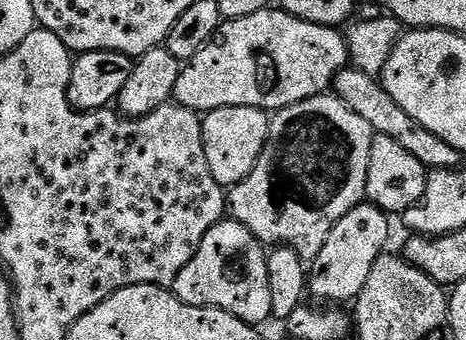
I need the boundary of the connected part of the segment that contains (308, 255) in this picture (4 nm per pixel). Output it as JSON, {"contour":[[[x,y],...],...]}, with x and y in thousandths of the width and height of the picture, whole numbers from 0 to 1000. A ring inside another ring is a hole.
{"contour":[[[721,279],[670,285],[614,321],[597,321],[577,362],[573,421],[530,518],[487,568],[487,615],[498,647],[511,650],[547,703],[571,726],[631,732],[657,774],[685,750],[710,668],[762,606],[785,588],[788,491],[803,409],[796,362],[779,338],[762,338],[753,315]]]}

